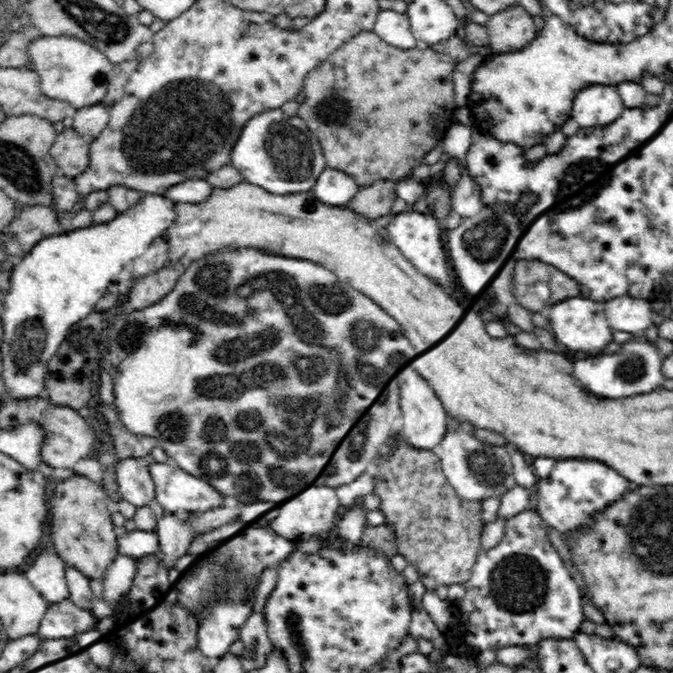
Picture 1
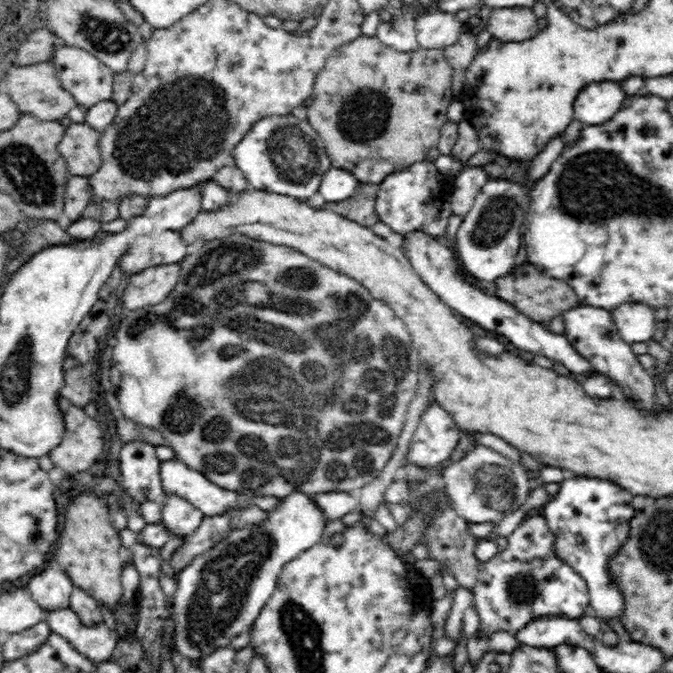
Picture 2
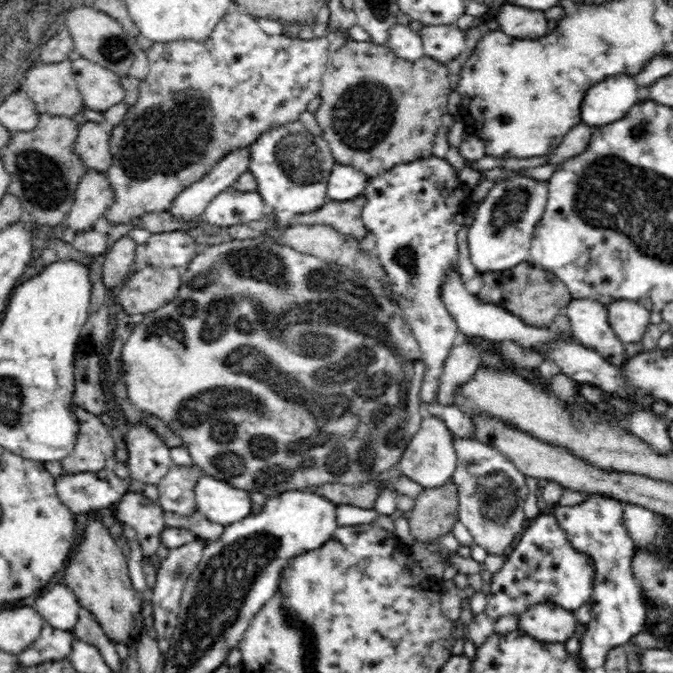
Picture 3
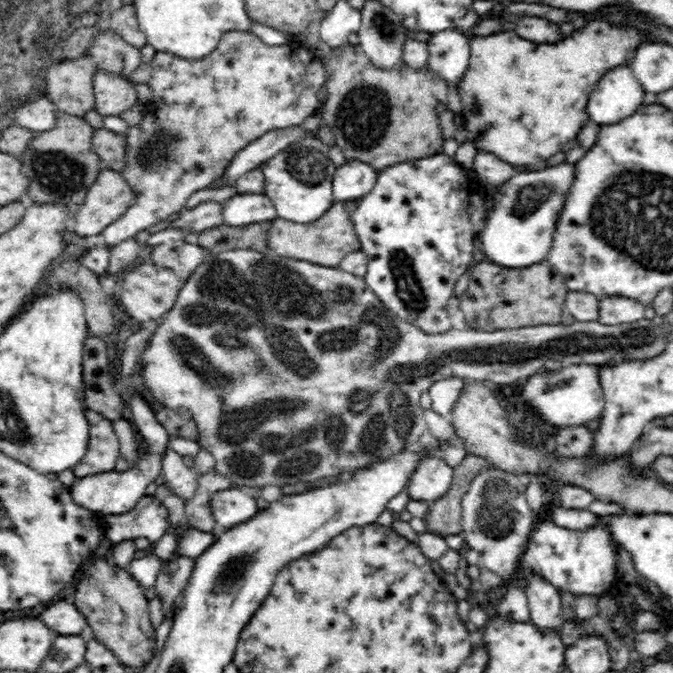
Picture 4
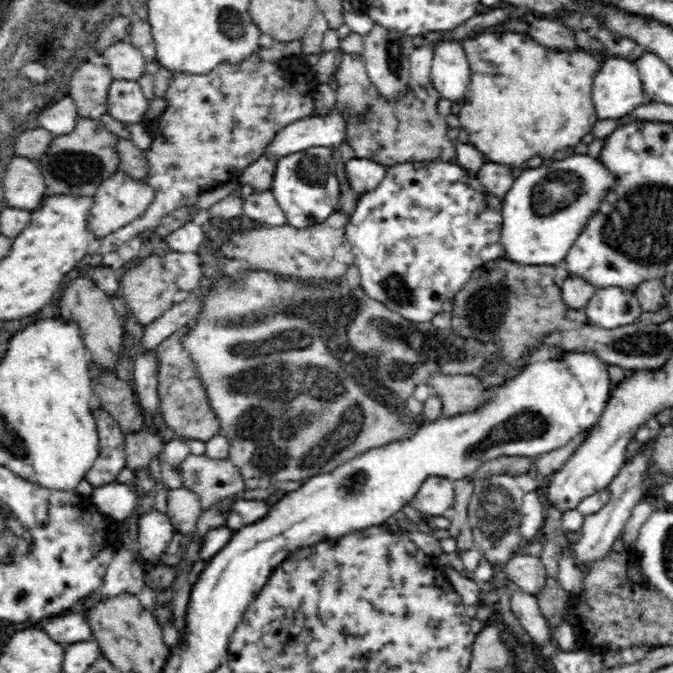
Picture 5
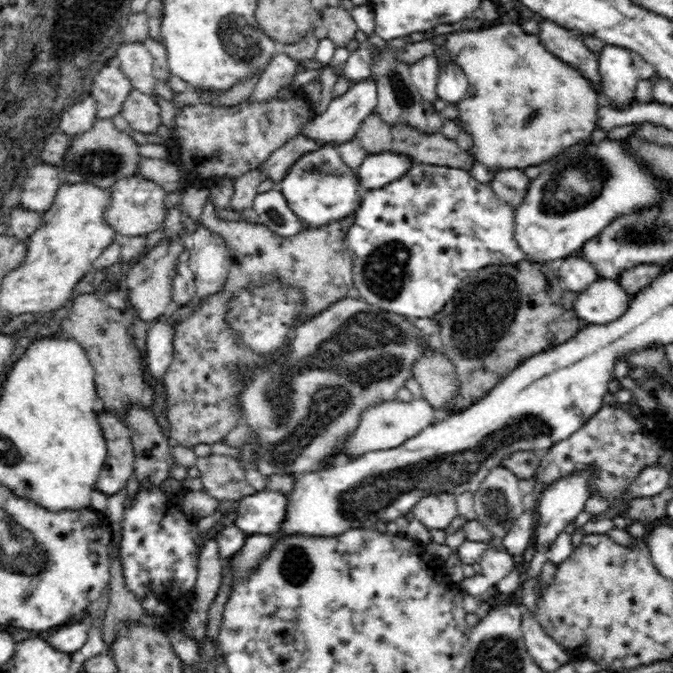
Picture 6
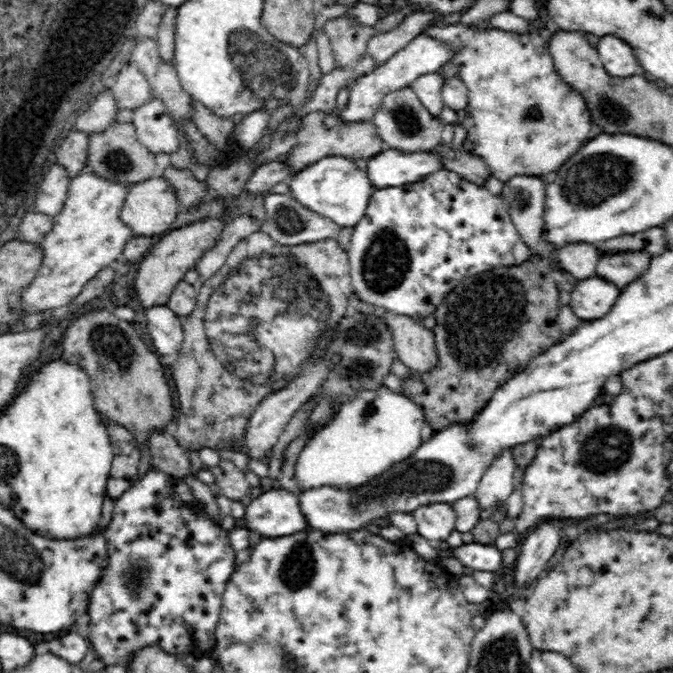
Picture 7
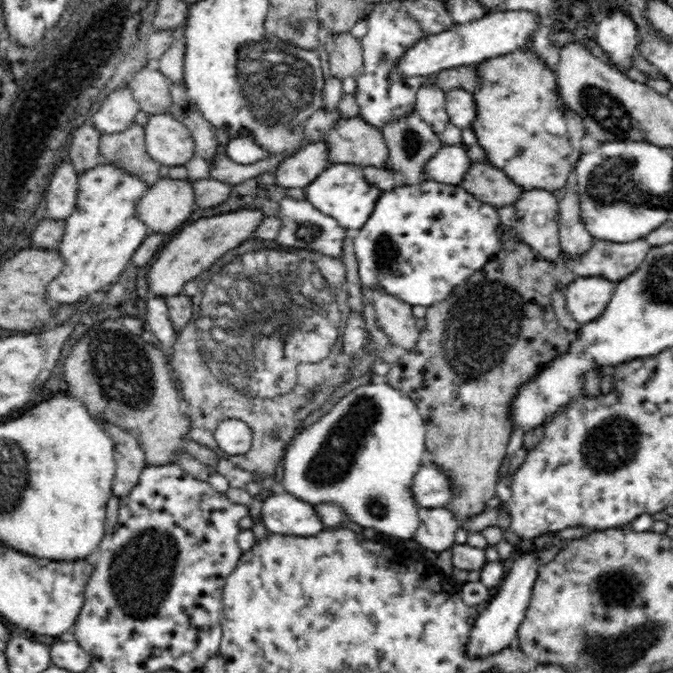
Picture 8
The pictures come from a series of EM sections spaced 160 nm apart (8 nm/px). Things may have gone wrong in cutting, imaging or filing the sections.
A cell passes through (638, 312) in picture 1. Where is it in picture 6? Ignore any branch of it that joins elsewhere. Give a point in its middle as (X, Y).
(603, 302)

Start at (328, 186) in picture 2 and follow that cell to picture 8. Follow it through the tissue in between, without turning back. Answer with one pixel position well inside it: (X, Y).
(451, 164)

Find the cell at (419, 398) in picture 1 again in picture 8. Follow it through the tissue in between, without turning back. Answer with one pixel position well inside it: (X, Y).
(436, 531)

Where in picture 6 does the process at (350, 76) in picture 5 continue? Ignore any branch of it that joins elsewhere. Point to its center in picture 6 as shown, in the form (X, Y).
(376, 137)

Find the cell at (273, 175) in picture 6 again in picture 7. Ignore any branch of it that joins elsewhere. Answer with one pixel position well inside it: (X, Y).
(325, 136)

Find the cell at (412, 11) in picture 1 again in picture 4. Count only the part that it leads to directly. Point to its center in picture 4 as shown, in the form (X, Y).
(449, 53)

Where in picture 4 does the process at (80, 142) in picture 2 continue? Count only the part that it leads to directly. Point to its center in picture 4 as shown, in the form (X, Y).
(110, 146)

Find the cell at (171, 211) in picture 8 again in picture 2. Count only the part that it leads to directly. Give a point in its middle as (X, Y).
(78, 196)

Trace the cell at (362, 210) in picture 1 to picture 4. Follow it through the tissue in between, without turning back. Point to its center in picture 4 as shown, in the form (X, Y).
(327, 242)

